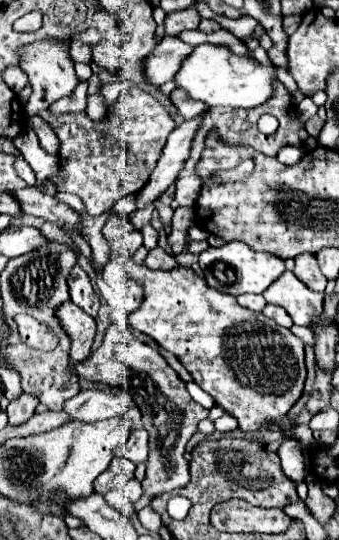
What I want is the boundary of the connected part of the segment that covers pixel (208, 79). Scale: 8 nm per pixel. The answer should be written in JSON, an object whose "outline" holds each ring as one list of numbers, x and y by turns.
{"outline":[[199,44,193,48,189,56,181,62,179,72,175,74,177,88,185,90,189,98,205,102,209,108,223,106,223,108,253,108,269,100,269,94,273,92,271,82,277,78,273,68,261,66,253,62,251,58,237,56,229,48,219,44]]}

